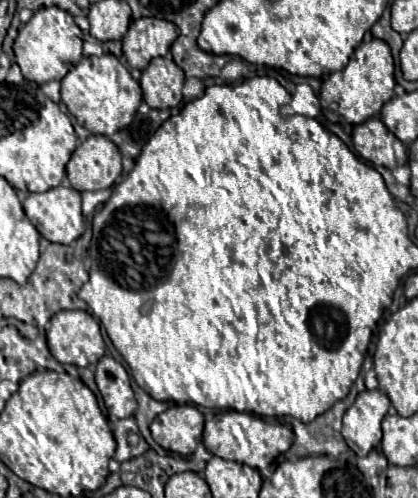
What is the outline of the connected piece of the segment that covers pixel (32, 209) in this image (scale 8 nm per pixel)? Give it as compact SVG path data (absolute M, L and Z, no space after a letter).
M56 186L42 194L30 194L24 200L24 212L28 220L36 226L36 230L50 242L58 244L72 244L84 234L84 216L82 216L81 193L74 188Z

